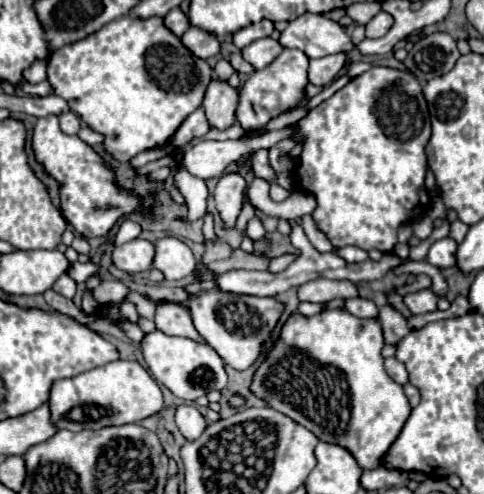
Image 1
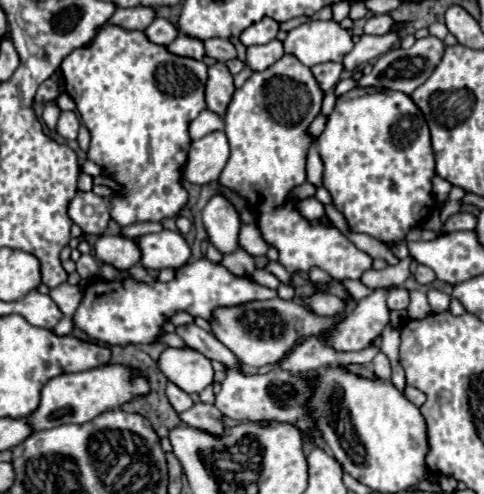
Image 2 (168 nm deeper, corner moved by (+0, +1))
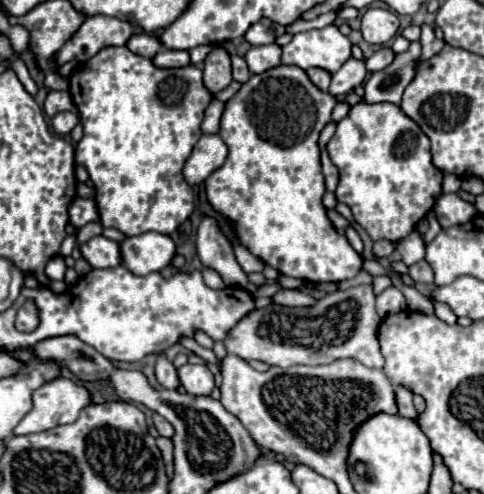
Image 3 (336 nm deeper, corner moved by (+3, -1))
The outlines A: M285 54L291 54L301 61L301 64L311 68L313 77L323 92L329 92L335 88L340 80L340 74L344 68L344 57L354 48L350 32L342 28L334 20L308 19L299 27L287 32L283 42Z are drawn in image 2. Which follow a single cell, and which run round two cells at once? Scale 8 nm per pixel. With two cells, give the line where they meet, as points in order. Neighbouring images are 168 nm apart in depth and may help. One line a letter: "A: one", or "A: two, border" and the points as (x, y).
A: two, border (342, 62), (329, 60), (317, 63), (311, 68)

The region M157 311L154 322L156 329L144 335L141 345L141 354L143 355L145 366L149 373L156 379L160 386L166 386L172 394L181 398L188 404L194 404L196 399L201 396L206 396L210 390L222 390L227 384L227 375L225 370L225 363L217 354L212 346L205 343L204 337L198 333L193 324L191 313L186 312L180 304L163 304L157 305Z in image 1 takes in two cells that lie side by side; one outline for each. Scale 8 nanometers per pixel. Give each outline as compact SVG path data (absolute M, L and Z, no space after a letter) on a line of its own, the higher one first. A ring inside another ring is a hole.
M163 304L157 305L157 311L154 322L156 329L164 332L168 336L177 336L189 338L199 344L204 344L204 337L198 333L193 324L191 313L186 312L180 304Z
M155 330L144 335L141 345L141 354L143 355L145 366L148 368L149 373L156 379L160 386L166 386L172 394L181 398L188 404L194 404L196 399L201 396L206 396L210 390L222 390L227 384L227 375L225 370L225 363L217 354L216 350L208 343L199 344L189 338L181 338L177 336L168 336L160 330Z

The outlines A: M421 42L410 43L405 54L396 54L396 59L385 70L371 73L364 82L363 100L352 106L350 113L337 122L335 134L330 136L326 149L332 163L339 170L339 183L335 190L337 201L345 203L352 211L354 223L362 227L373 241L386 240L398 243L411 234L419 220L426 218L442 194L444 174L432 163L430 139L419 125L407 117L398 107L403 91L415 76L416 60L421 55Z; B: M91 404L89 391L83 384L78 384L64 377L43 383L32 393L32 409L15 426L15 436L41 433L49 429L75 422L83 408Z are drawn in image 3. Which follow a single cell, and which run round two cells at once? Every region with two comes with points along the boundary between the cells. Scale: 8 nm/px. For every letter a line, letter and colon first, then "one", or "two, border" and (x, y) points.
A: two, border (363, 100), (369, 103), (393, 102), (397, 105)
B: one

